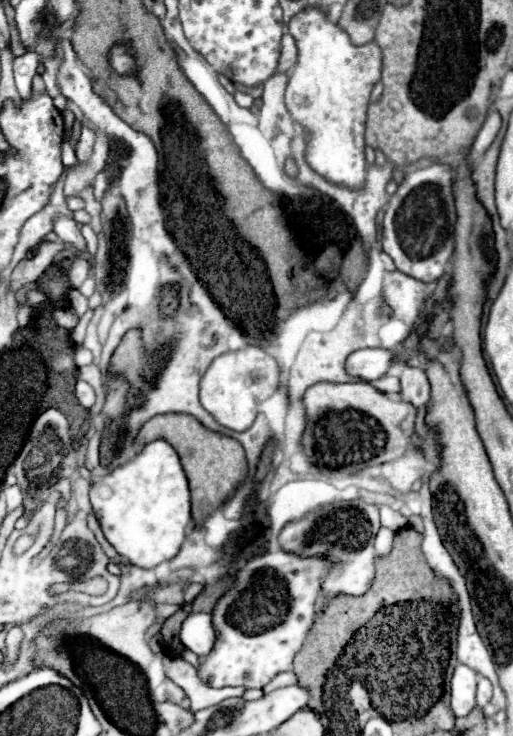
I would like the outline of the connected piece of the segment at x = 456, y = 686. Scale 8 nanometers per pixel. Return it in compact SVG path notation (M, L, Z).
M458 664L452 676L452 710L456 716L468 716L476 706L478 672L466 664Z

